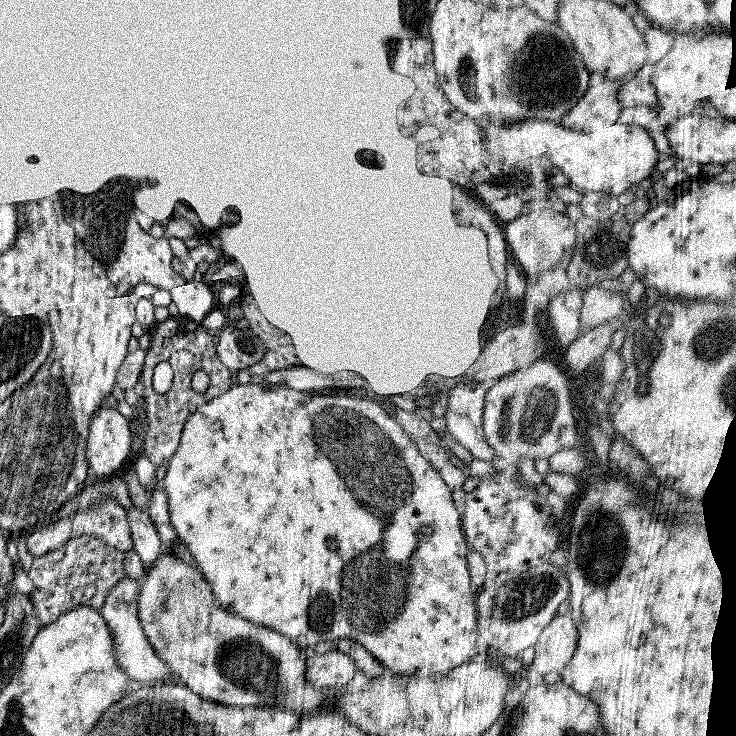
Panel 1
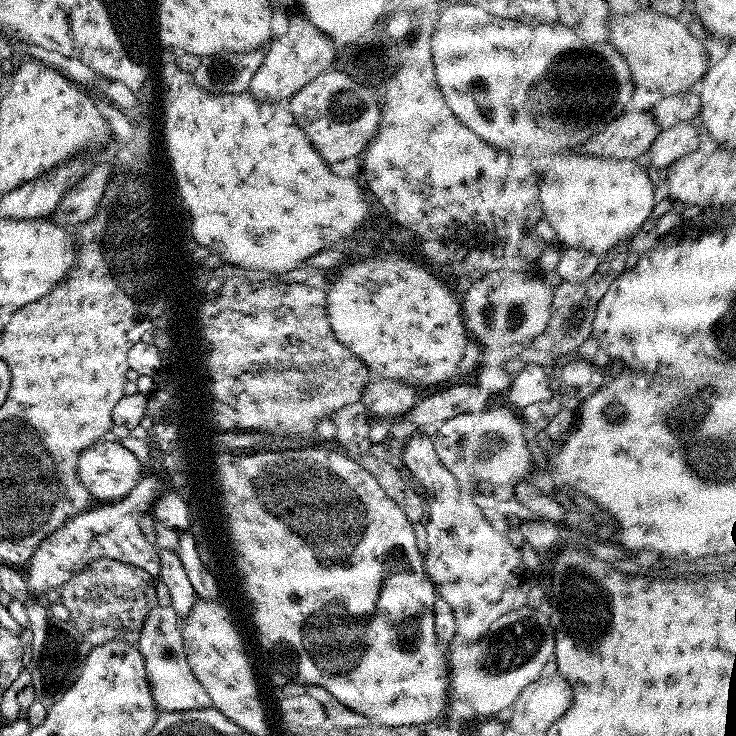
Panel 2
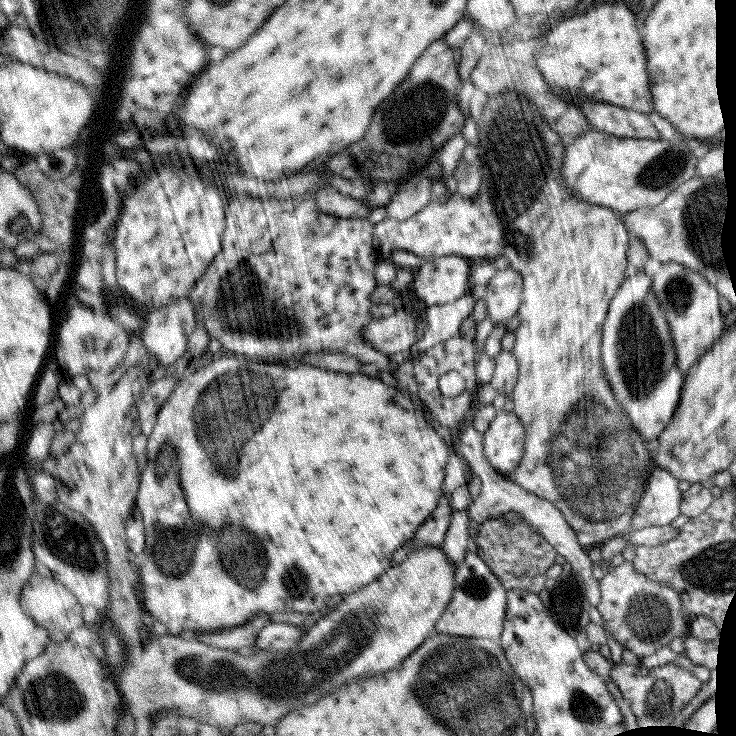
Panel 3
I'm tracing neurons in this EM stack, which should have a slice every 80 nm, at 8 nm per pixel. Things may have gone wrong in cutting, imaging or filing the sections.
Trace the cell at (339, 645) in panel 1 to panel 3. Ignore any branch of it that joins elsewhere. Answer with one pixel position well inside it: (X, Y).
(245, 636)

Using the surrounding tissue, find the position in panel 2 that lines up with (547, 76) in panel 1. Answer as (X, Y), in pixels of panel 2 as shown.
(583, 90)

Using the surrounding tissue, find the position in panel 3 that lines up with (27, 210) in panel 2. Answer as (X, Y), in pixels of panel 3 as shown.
(622, 130)

